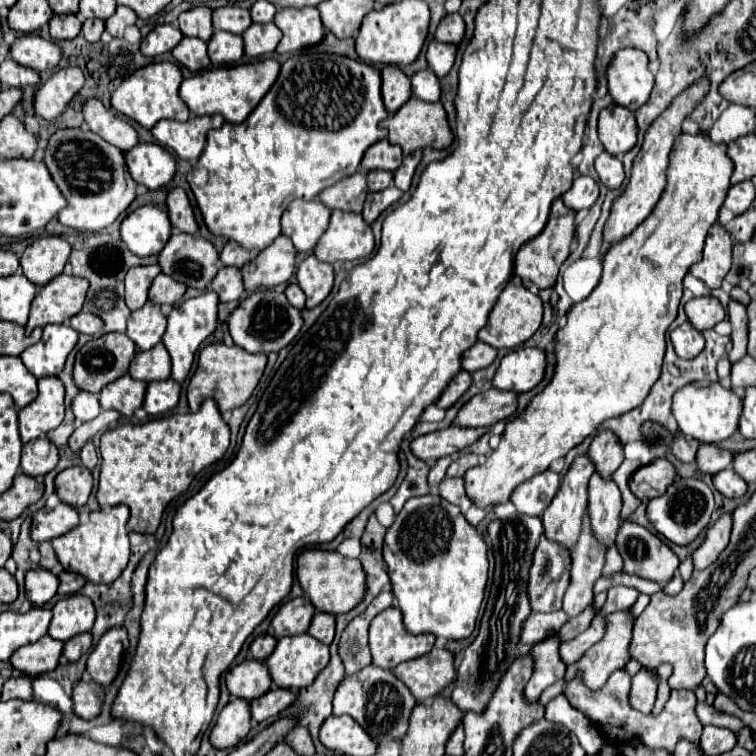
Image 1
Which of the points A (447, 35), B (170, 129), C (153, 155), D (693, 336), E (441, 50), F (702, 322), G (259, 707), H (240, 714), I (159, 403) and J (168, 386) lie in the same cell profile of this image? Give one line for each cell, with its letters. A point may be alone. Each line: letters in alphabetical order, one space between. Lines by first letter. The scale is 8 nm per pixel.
A
B
C
D
E
F
G
H
I J

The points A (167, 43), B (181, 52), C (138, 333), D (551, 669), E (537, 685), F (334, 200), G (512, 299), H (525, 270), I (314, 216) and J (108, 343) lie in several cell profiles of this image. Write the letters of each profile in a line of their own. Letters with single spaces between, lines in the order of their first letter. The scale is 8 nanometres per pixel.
A
B
C
D E
F
G
H
I
J

